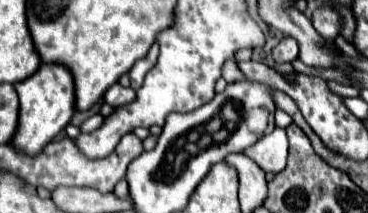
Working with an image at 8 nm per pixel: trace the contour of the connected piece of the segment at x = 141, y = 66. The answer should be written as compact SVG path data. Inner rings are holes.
M154 43L154 45L150 47L148 55L146 55L144 59L136 61L136 65L134 65L134 67L132 67L132 71L130 71L130 87L132 87L134 91L142 85L144 75L146 75L146 73L156 65L156 59L158 59L158 45Z

